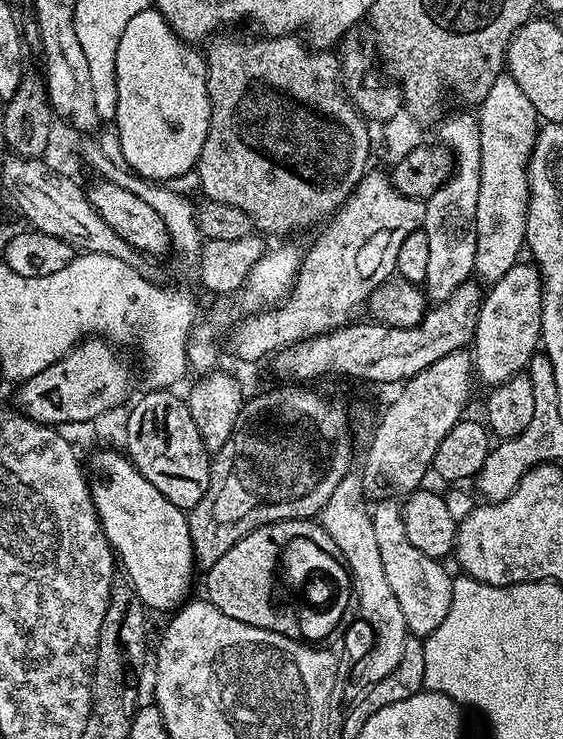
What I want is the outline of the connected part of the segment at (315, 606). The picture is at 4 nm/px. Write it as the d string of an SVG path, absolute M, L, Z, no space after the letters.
M312 518L279 520L263 524L258 526L258 530L254 530L243 536L238 542L234 542L236 548L242 546L242 542L246 544L244 548L240 548L240 556L236 560L238 564L234 564L234 568L238 568L238 576L244 580L242 582L244 584L244 612L250 612L250 620L246 621L246 626L258 626L262 630L282 632L293 638L299 638L302 634L304 614L308 620L312 616L310 612L332 612L332 608L328 606L328 580L330 578L309 578L306 581L306 588L312 597L308 600L306 593L298 593L296 600L300 604L292 604L291 598L284 596L279 582L276 581L279 567L276 562L278 554L282 554L282 550L286 547L295 546L300 540L312 542L314 546L320 548L320 552L326 552L326 556L330 556L330 560L345 560L344 555L338 550L338 546L334 546L334 538L330 538L330 534L326 534L323 524Z

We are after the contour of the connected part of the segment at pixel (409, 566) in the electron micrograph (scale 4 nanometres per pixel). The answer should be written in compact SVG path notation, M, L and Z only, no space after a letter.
M380 498L370 508L374 538L378 538L378 550L382 554L382 570L386 574L386 582L390 582L390 590L394 590L394 598L398 598L398 607L402 609L402 618L406 618L409 633L427 638L450 611L453 577L448 576L441 561L422 554L422 550L417 550L411 544L410 538L406 538L406 526L402 523L401 505L384 499L392 498Z

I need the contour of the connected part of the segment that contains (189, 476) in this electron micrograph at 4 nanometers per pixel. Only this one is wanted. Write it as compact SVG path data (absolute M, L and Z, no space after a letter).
M148 390L137 404L131 405L129 428L126 441L126 455L133 466L137 468L159 492L174 506L191 510L204 497L210 482L212 466L210 453L202 442L202 434L198 434L198 426L194 426L194 418L190 418L187 399L183 395L175 396L172 390Z

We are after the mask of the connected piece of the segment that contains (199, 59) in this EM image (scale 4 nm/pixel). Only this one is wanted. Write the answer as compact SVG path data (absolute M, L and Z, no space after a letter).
M148 7L138 14L134 14L134 18L130 18L126 30L122 30L122 38L118 38L118 54L116 55L116 85L118 86L118 106L116 107L116 118L114 121L114 130L120 139L122 146L122 154L124 155L123 163L127 165L131 171L138 176L144 176L145 179L157 182L169 182L178 178L182 174L193 171L195 169L198 158L202 154L202 142L206 142L206 134L208 133L208 123L210 122L210 114L212 107L210 106L210 98L208 97L208 65L205 57L195 52L193 45L187 40L183 40L171 26L166 22L163 14L156 11L155 7Z

